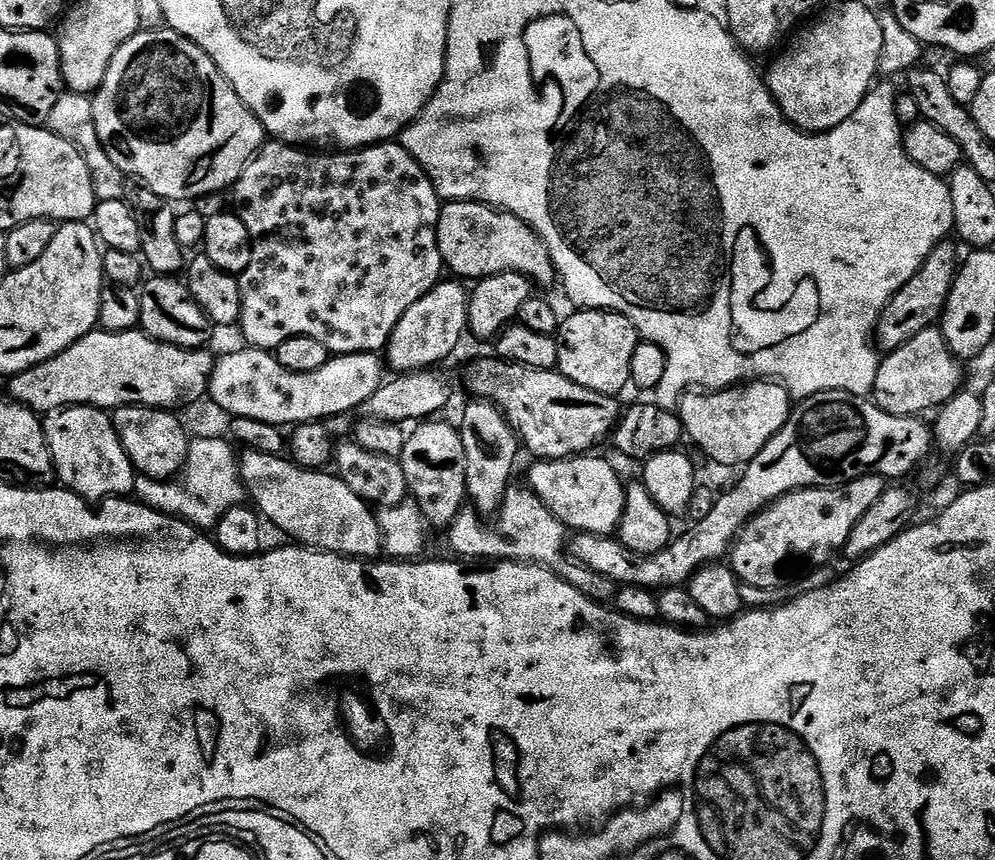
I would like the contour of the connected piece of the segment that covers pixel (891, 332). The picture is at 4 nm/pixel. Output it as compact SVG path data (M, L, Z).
M942 242L934 246L934 250L930 250L918 274L914 274L914 278L910 278L910 282L906 282L906 286L902 286L902 290L898 290L894 298L890 298L886 310L882 310L878 318L874 344L881 353L887 354L901 348L903 344L910 342L910 338L914 338L914 334L922 334L922 330L933 327L943 317L944 307L956 277L956 269L961 260L961 253L956 253L952 242Z

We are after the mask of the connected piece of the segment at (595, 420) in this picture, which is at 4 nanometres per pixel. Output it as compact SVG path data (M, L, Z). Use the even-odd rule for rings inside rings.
M491 358L492 360L476 360L464 372L464 384L472 391L477 400L490 400L500 405L504 415L512 421L512 429L519 436L521 445L533 452L533 457L541 460L561 460L567 456L588 454L593 451L596 440L607 441L615 429L616 421L622 415L621 401L614 396L603 396L594 390L586 390L570 378L566 378L558 370L535 372L533 368L523 368L513 364L511 360Z

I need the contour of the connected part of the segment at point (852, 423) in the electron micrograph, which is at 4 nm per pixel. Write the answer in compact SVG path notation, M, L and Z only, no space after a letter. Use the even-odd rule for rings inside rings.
M819 392L810 398L799 401L792 409L792 415L762 446L762 450L739 473L740 481L729 492L720 492L716 497L714 510L706 514L706 518L695 521L689 532L675 537L658 554L634 554L634 550L626 550L618 538L612 536L594 536L585 532L575 533L570 540L570 556L577 564L597 572L606 578L613 586L638 586L663 590L679 588L687 585L693 574L699 568L723 561L732 551L740 531L748 525L748 521L767 508L778 498L798 491L799 488L834 488L838 484L848 484L859 476L883 476L885 481L900 482L903 476L908 476L931 452L934 452L933 429L923 424L923 419L915 416L895 416L886 414L871 399L855 396L849 392Z

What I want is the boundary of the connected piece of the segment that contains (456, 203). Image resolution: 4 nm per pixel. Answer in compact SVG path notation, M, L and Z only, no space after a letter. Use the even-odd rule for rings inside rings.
M454 200L441 207L438 218L438 250L444 259L445 269L453 277L465 281L479 282L486 276L507 272L527 276L536 286L555 285L558 280L554 262L542 238L531 226L514 214L491 208L488 204L476 204L473 200Z

